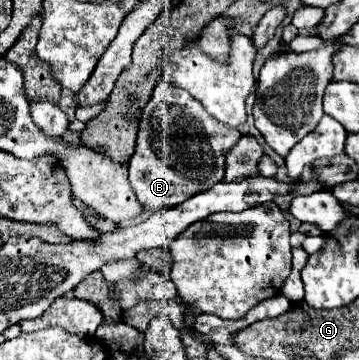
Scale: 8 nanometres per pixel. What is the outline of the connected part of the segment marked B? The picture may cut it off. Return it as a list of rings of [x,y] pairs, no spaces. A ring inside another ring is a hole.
[[[159,80],[153,88],[151,100],[143,108],[137,148],[129,160],[129,182],[137,200],[153,210],[163,210],[189,200],[193,194],[213,188],[225,178],[225,158],[229,150],[241,140],[241,132],[235,128],[225,128],[217,124],[203,108],[177,86]],[[193,142],[197,152],[189,150],[185,144]]]

